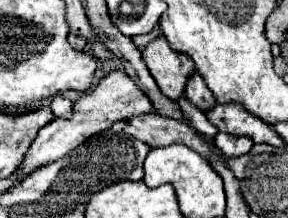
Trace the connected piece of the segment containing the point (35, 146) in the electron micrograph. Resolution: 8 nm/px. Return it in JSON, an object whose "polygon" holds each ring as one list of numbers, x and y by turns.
{"polygon":[[112,70,98,82,98,86,92,90,92,94,84,94,82,98,78,98,74,102,72,118,54,118,52,122,48,122,48,126,44,126,38,132,36,140,32,142,30,150,26,152,26,158,24,158,22,166,16,170,16,174,18,174,18,178,24,178,24,176,32,174,36,168,40,168,42,164,48,164,52,160,66,156,70,150,74,150,76,146,86,142,90,136,108,130,114,122,134,118,140,114,150,114,150,112,154,112,154,106,144,96,144,92,122,70]]}

